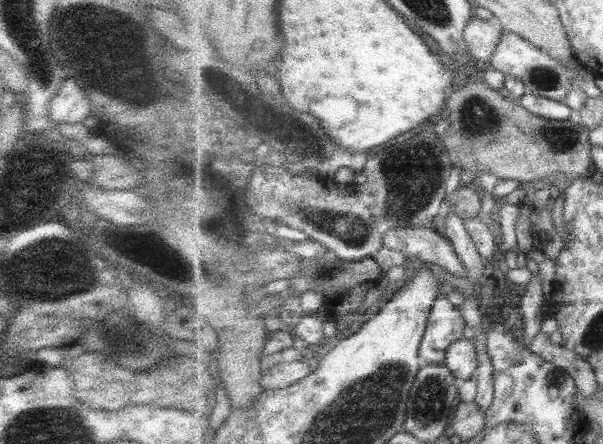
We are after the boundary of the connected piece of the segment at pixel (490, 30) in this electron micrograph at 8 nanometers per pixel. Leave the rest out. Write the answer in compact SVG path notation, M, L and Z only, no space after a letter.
M477 17L467 28L466 42L470 47L471 57L476 64L488 66L504 38L504 28L497 28L488 20L479 20Z

